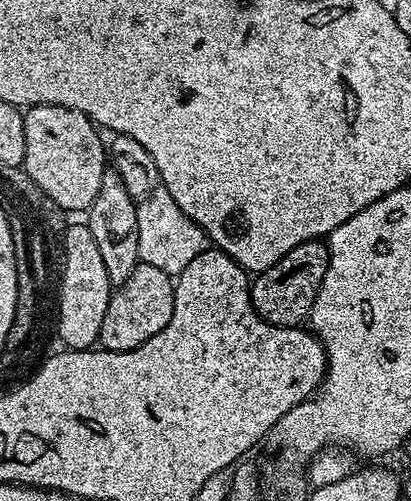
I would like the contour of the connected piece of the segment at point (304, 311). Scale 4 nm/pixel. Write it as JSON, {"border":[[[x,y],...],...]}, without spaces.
{"border":[[[323,241],[303,242],[290,248],[290,252],[286,252],[278,264],[266,268],[251,279],[252,307],[258,316],[262,316],[262,320],[275,326],[299,327],[307,323],[318,296],[318,288],[322,288],[327,267],[328,248]]]}

